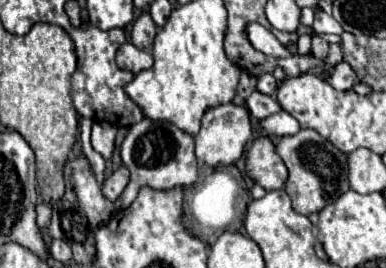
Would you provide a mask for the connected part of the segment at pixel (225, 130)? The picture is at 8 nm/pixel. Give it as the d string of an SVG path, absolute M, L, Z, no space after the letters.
M219 104L209 108L203 118L201 118L201 130L195 134L195 156L209 164L211 168L219 164L233 164L241 158L245 144L253 136L251 122L249 122L249 112L245 106L235 106L235 104Z

